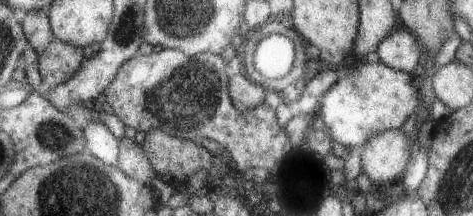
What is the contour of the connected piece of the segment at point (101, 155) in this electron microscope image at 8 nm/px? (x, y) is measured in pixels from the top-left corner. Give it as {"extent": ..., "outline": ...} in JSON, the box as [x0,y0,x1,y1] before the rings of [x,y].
{"extent":[83,120,119,165],"outline":[[[102,120],[89,121],[83,128],[84,149],[108,165],[117,165],[119,139]]]}

